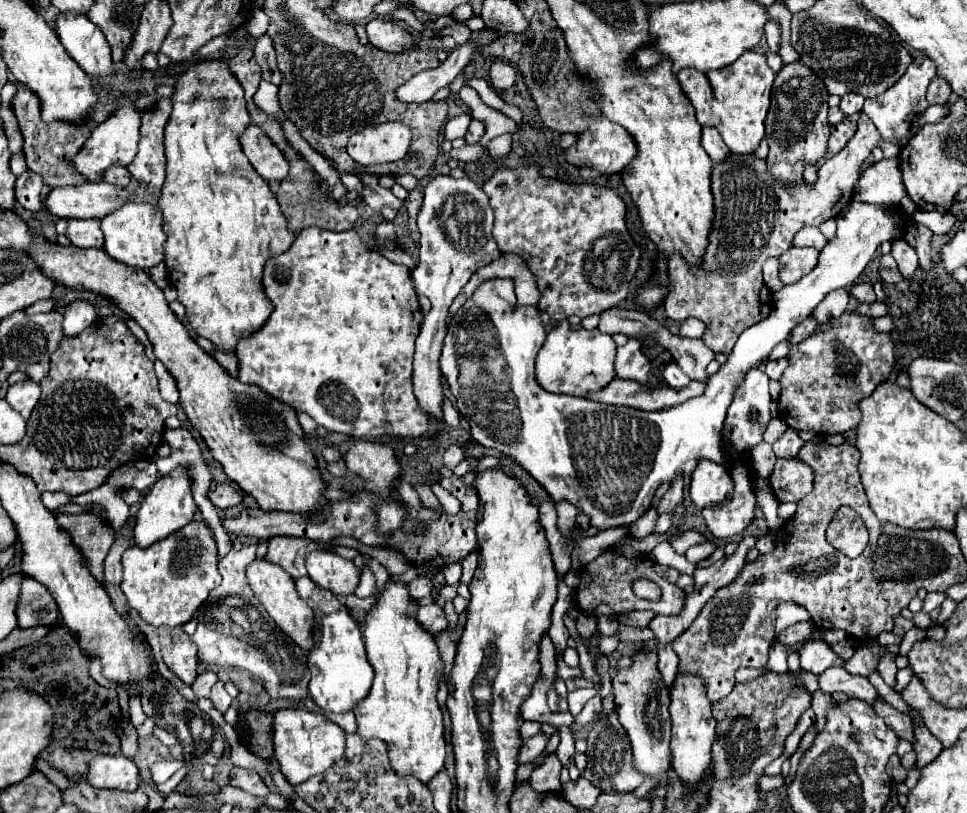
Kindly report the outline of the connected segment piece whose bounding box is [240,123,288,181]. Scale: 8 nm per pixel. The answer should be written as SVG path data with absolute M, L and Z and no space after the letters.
M250 123L242 133L240 145L262 179L282 181L288 175L288 161L272 143L272 139L260 127L254 127L254 123Z

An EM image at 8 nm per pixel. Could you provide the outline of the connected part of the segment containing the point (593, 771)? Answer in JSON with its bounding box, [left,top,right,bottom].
[582,711,644,793]

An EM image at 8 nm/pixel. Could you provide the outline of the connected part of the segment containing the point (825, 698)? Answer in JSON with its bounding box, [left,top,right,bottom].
[812,691,834,733]

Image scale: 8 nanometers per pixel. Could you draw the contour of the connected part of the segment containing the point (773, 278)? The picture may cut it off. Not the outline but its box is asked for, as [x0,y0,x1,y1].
[764,257,782,291]

